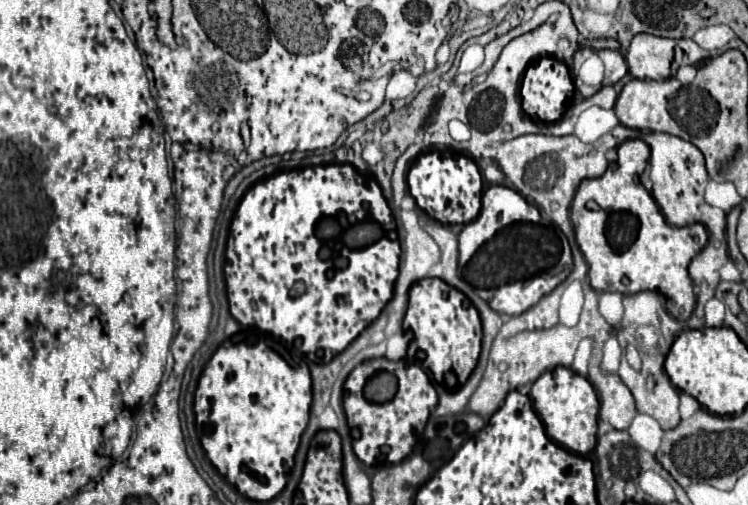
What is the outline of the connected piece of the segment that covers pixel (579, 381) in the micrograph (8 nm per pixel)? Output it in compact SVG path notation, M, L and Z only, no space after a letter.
M556 366L554 370L544 372L532 386L530 396L534 398L534 408L540 414L548 436L558 442L560 446L576 452L576 454L590 454L596 446L596 432L598 432L598 396L594 386L574 370L566 366Z

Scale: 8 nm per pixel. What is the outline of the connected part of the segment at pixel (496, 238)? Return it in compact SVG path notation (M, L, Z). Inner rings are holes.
M490 186L482 198L482 210L476 220L468 222L460 236L460 276L476 290L476 294L488 302L488 306L500 314L522 314L534 306L542 296L550 294L572 272L572 254L564 256L566 236L552 224L546 224L540 210L532 206L518 190L510 186Z

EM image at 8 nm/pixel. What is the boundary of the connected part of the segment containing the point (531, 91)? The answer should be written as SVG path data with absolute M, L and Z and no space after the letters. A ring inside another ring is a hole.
M540 58L532 66L528 66L524 80L522 80L520 94L522 94L522 108L532 120L536 120L536 122L560 120L574 94L574 82L572 82L568 66L556 58Z

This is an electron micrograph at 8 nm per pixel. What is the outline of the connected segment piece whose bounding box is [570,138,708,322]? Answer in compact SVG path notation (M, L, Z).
M640 138L626 140L618 146L616 164L610 164L600 178L582 180L572 202L570 218L576 242L588 262L590 286L594 290L620 294L636 294L642 290L660 292L666 298L668 312L684 322L696 306L688 264L708 244L708 232L702 224L678 228L666 222L656 200L640 182L648 158L650 148Z

